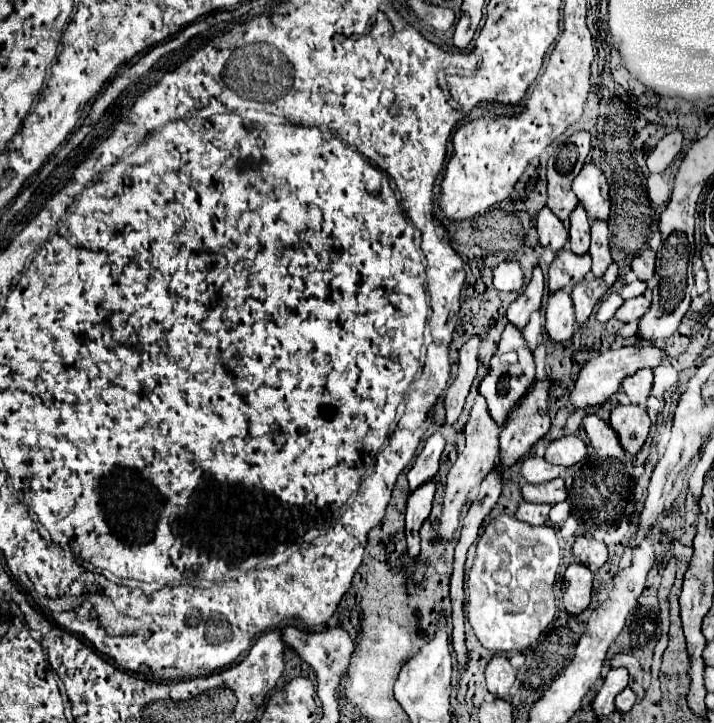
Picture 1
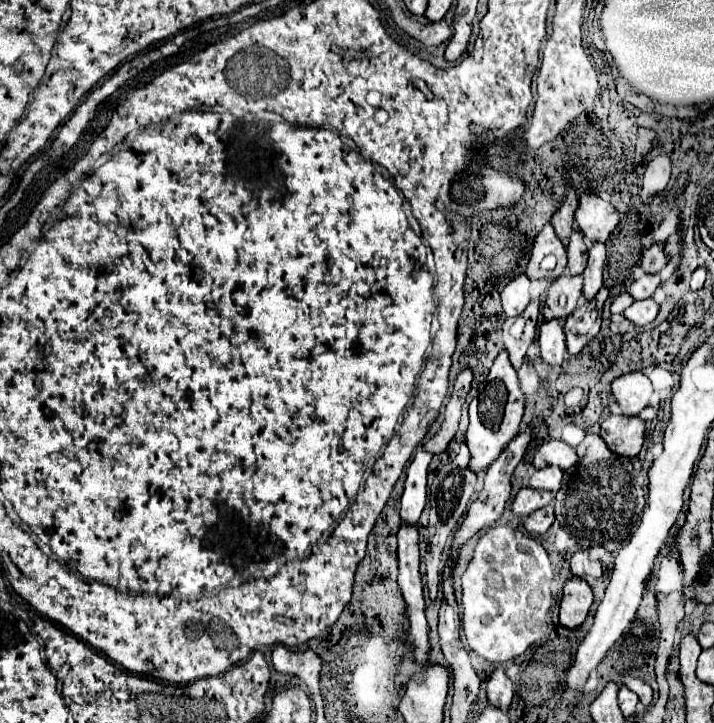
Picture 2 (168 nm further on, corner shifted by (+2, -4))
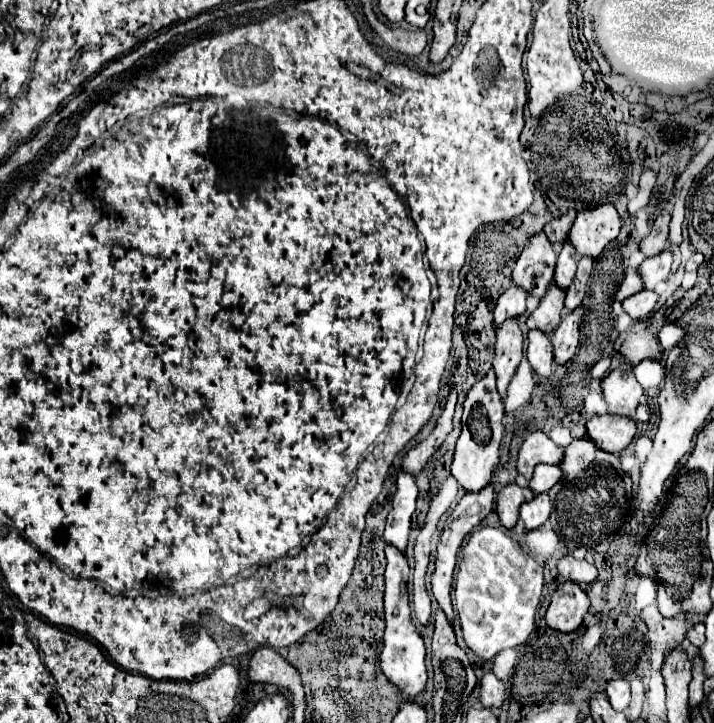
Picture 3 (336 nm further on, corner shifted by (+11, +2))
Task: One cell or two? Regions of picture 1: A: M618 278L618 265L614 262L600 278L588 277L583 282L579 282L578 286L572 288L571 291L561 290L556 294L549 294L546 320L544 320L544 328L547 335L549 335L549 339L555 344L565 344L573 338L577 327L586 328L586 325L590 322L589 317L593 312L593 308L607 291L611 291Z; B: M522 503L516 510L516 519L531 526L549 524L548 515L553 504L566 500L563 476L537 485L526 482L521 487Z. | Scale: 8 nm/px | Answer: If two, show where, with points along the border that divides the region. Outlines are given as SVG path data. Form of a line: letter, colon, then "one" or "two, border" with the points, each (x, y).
A: two, border (571, 291), (569, 293), (572, 300), (574, 320), (577, 326)
B: two, border (524, 500), (531, 503), (549, 503), (551, 505)

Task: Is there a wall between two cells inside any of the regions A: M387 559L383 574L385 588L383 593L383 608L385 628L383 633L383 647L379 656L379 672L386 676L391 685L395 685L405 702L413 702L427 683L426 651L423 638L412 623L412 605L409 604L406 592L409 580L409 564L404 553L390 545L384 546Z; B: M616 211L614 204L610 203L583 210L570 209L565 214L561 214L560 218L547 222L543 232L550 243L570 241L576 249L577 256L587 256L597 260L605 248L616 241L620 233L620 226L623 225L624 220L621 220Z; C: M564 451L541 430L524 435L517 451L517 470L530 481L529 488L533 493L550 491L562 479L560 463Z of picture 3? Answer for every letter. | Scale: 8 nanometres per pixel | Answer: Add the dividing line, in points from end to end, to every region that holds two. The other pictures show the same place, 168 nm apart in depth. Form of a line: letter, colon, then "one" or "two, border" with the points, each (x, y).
A: one
B: two, border (577, 210), (567, 234), (567, 240)
C: two, border (559, 464), (539, 463), (533, 469), (530, 479)

